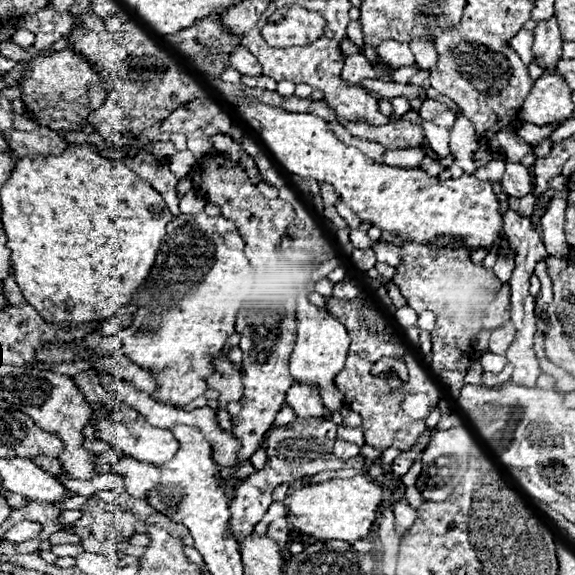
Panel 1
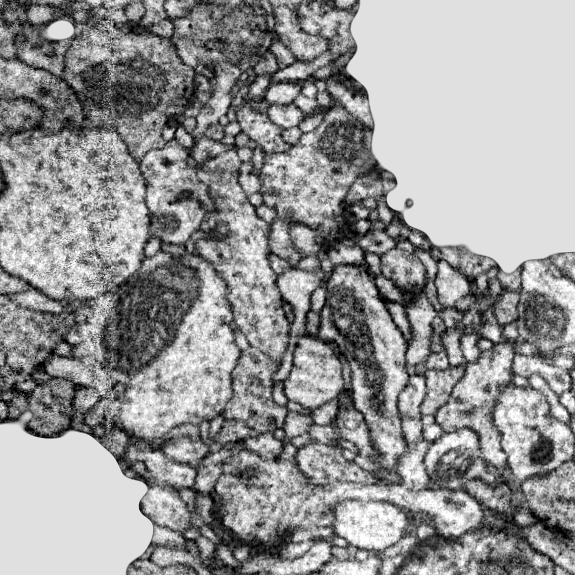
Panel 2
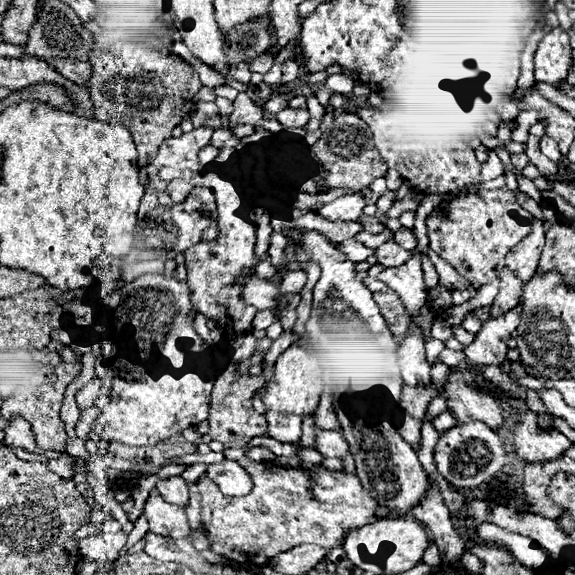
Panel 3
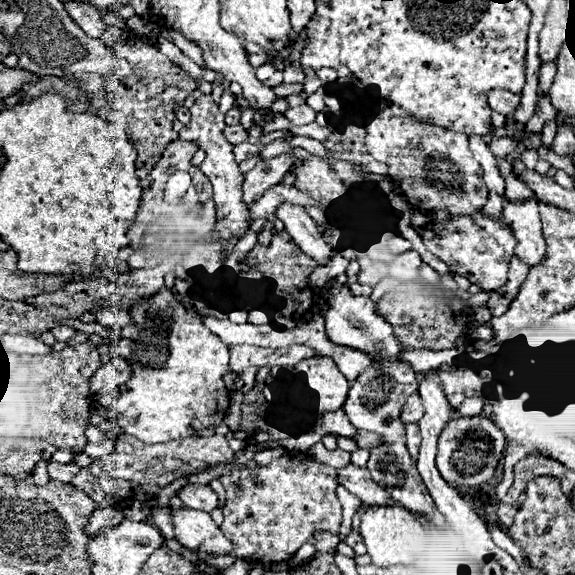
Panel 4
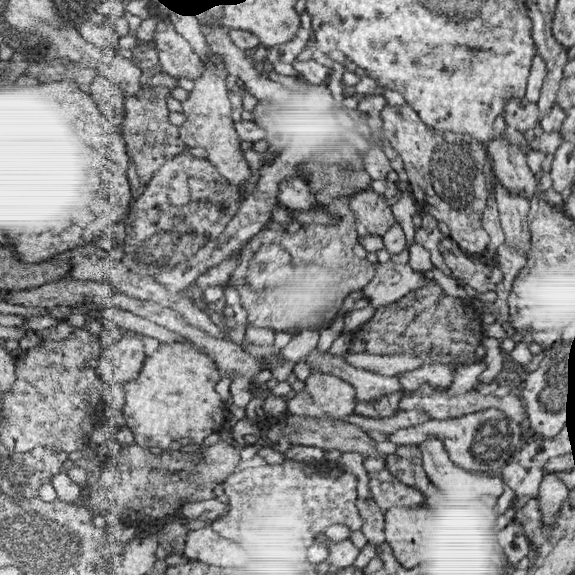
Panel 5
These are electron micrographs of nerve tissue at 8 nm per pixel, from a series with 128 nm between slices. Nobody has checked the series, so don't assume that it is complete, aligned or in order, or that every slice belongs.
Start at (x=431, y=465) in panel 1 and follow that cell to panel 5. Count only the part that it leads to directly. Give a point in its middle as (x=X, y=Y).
(x=483, y=441)

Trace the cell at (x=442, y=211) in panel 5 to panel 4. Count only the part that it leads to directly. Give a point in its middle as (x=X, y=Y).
(x=433, y=169)

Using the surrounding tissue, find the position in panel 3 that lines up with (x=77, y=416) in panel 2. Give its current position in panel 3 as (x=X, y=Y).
(x=75, y=420)

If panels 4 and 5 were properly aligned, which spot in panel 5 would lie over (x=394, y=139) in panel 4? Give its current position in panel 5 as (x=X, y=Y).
(x=404, y=134)

